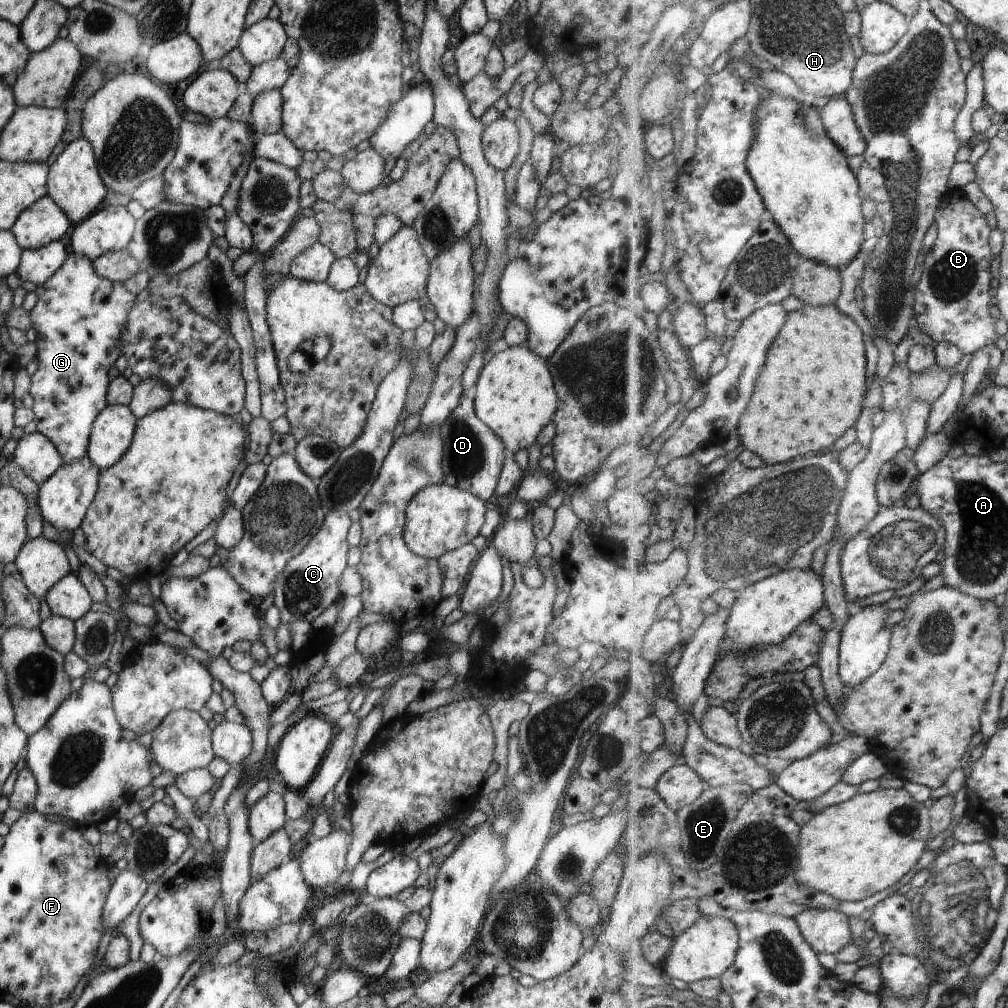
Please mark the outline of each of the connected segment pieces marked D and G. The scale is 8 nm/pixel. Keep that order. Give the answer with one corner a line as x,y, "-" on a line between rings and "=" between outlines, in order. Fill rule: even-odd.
459,398
453,412
440,424
439,436
442,483
465,490
485,502
494,493
507,451
500,439
475,417
473,402
469,398
=
69,254
58,270
35,290
37,302
31,308
32,328
37,332
34,344
37,370
30,377
29,394
33,399
36,432
43,434
55,449
63,463
75,462
86,456
86,449
93,420
107,405
106,392
110,379
107,370
121,355
118,337
125,325
127,310
133,304
134,295
125,290
123,283
114,282
94,274
91,262
79,254

